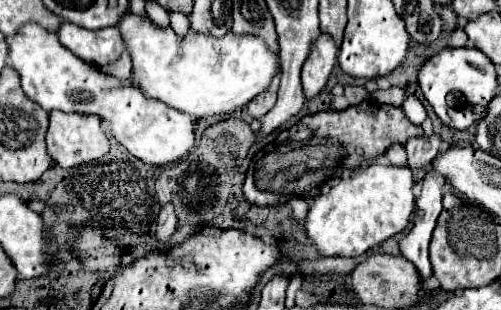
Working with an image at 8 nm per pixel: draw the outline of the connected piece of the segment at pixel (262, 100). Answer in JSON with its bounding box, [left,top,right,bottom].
[248,77,280,119]

